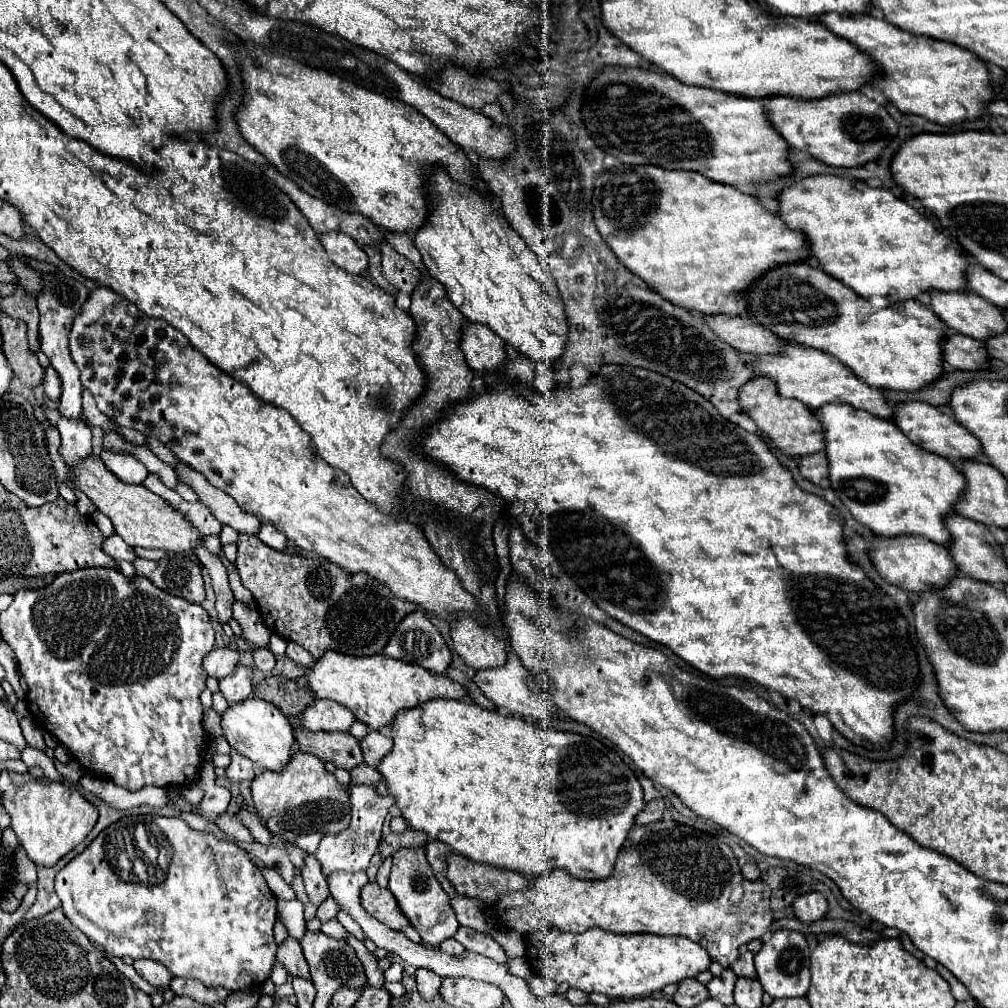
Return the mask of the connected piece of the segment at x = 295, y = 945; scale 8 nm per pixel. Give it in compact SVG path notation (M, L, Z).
M287 936L283 940L283 944L279 946L279 950L277 950L277 962L281 962L291 976L309 978L309 966L305 962L305 956L303 956L299 940Z

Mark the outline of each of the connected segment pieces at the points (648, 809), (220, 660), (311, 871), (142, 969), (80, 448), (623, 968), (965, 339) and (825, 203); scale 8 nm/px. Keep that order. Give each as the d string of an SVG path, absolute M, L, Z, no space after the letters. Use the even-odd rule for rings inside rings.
M661 798L647 802L645 808L641 810L641 814L637 814L637 824L651 824L651 822L661 820L663 810L665 810L665 802Z
M215 648L203 658L203 670L205 670L207 676L213 676L213 678L219 680L219 678L229 676L235 670L237 662L239 662L237 650Z
M309 854L305 858L305 866L301 868L301 878L305 882L305 890L309 894L309 900L315 906L319 906L329 896L329 888L327 888L327 880L321 872L321 864L317 862L317 858L313 854Z
M137 960L133 964L135 972L147 980L151 986L161 986L161 988L167 988L169 982L173 980L173 976L169 974L169 970L163 966L163 964L157 964L153 960Z
M59 418L57 430L61 434L61 458L73 470L81 464L81 458L91 452L91 430L85 422Z
M557 928L543 930L541 934L529 934L525 958L531 962L531 968L541 976L555 980L557 984L569 982L571 988L583 992L601 992L609 998L645 998L653 992L663 990L663 986L681 982L685 978L695 978L699 972L709 970L711 958L701 948L701 944L691 942L683 936L655 936L655 934L613 934L601 928L589 928L583 934L565 934Z
M947 334L941 342L941 348L943 348L943 358L947 364L951 364L953 368L957 370L979 370L979 368L985 368L985 360L989 358L987 352L985 352L985 346L981 344L981 340L973 340L965 334Z
M805 176L785 186L775 200L779 202L779 218L789 228L803 232L809 254L819 262L821 270L827 270L829 276L837 278L845 286L851 286L851 290L863 298L879 300L883 306L891 306L899 300L919 298L919 294L929 290L965 290L967 260L959 254L953 240L943 236L925 216L889 190L869 188L859 180L855 180L853 186L841 176Z

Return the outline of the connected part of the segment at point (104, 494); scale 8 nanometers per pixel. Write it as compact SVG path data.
M91 454L83 460L83 464L75 470L75 486L89 496L89 500L101 510L115 526L115 532L129 544L129 546L141 546L141 548L157 548L165 550L167 554L179 554L185 558L197 556L195 548L203 546L201 534L169 506L169 502L157 498L153 492L145 490L143 484L131 486L123 484L117 476L113 476L101 462L99 456Z

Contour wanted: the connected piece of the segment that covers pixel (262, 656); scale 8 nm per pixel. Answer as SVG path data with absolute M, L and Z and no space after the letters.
M257 648L257 650L253 650L253 658L255 658L255 666L257 666L261 672L265 672L265 674L269 674L269 672L275 668L275 656L273 656L273 652L267 650L267 648Z

